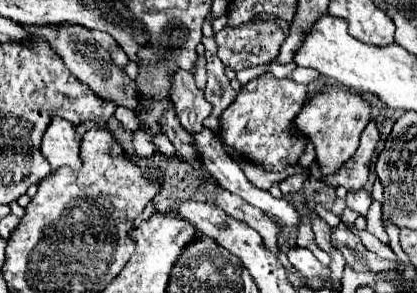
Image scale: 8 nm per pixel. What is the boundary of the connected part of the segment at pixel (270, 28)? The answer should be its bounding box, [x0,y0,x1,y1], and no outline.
[215,22,283,72]

